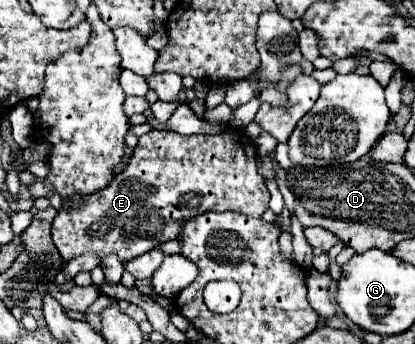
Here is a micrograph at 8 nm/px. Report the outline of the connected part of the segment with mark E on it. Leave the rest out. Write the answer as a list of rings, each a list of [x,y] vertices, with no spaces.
[[[150,129],[146,135],[142,135],[138,139],[138,145],[134,147],[134,153],[132,157],[128,159],[126,167],[114,177],[114,181],[110,181],[104,189],[96,191],[96,193],[90,193],[88,197],[68,197],[68,201],[62,201],[62,207],[52,223],[52,239],[54,239],[54,245],[56,249],[60,251],[62,259],[64,261],[70,261],[78,255],[84,255],[84,253],[96,253],[100,259],[104,259],[106,255],[118,255],[118,259],[122,263],[126,261],[132,261],[134,257],[140,257],[144,253],[148,253],[150,249],[170,241],[170,239],[176,239],[180,235],[180,229],[184,227],[184,223],[188,219],[192,219],[194,215],[200,215],[200,213],[208,213],[208,211],[236,211],[236,213],[242,213],[246,217],[254,217],[254,219],[262,219],[262,213],[268,209],[268,201],[270,201],[270,193],[266,189],[266,183],[264,183],[264,177],[258,175],[256,171],[256,145],[254,141],[240,129],[226,129],[224,133],[220,135],[180,135],[180,133],[174,133],[174,131],[164,131],[164,129]]]

